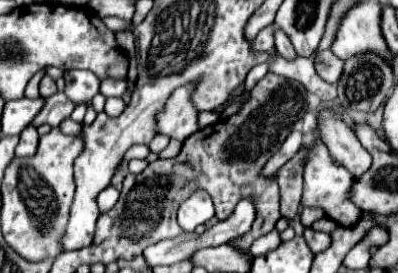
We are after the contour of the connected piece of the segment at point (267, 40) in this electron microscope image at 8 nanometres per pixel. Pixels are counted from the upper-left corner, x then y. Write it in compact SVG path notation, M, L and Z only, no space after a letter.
M274 25L262 29L257 37L251 41L252 50L257 52L269 52L274 47Z

